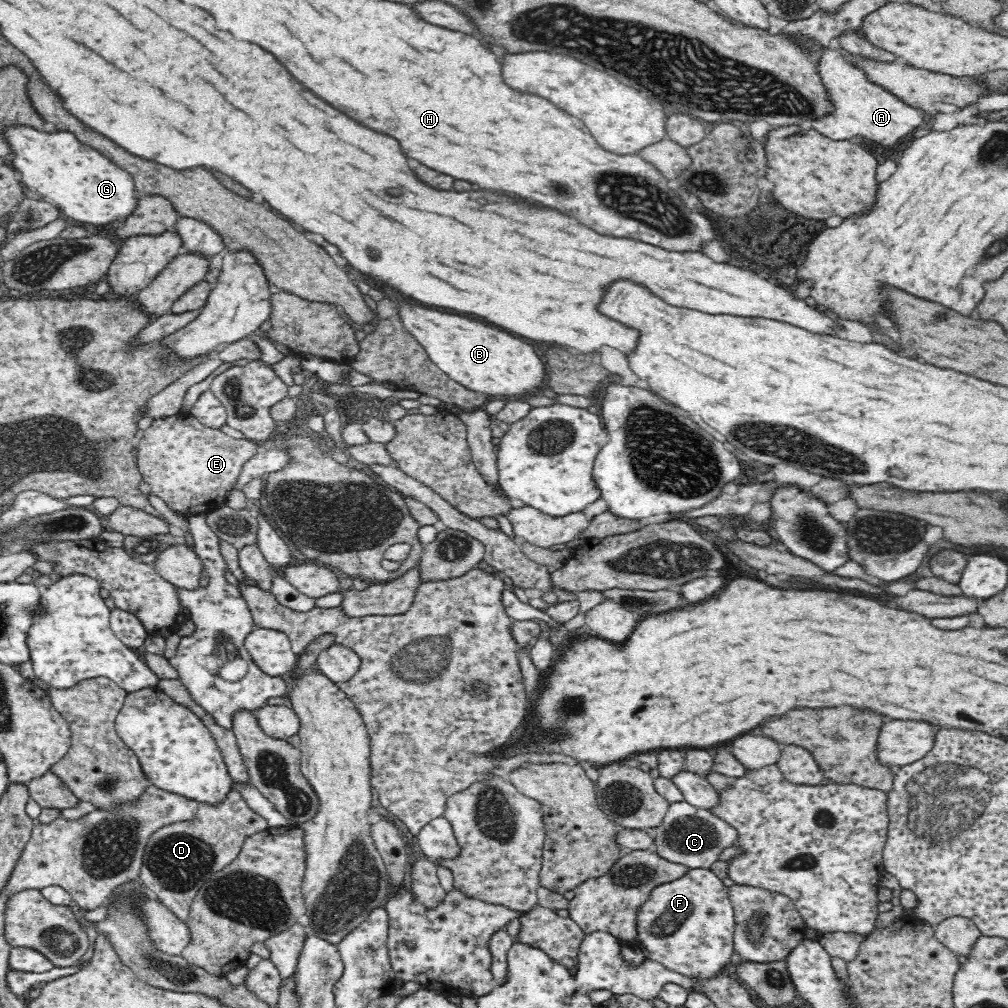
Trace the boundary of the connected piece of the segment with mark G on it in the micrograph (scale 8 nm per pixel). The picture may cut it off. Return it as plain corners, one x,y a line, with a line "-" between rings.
8,127
4,136
7,138
16,158
13,160
15,170
22,172
22,183
30,190
36,190
41,199
60,208
74,224
86,223
96,226
106,225
115,220
126,220
138,206
139,198
134,195
135,181
132,175
106,158
100,151
82,144
76,135
68,131
44,133
32,127

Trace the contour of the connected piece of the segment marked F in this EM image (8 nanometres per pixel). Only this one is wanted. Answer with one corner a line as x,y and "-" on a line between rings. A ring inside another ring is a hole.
694,868
687,869
684,876
672,880
672,882
664,882
658,886
654,886
650,890
650,896
648,900
644,900
638,908
636,908
636,922
634,922
634,929
636,929
636,943
635,946
640,947
646,959
656,961
666,969
672,972
678,972
678,974
683,974
693,979
699,979
700,981
705,981
716,977
720,974
724,968
730,967
730,961
733,953
735,952
733,947
734,933
735,933
735,916
733,913
733,906
731,905
731,900
729,899
729,888
722,883
722,879
716,877
716,874
708,868

